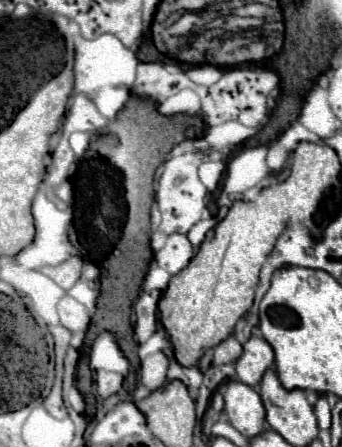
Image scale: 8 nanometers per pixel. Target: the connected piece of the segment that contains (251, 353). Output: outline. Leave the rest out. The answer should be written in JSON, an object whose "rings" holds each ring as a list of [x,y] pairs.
{"rings":[[[252,335],[244,345],[242,345],[242,355],[236,361],[236,377],[250,385],[256,387],[264,375],[264,371],[274,363],[274,351],[266,343],[266,339]]]}

